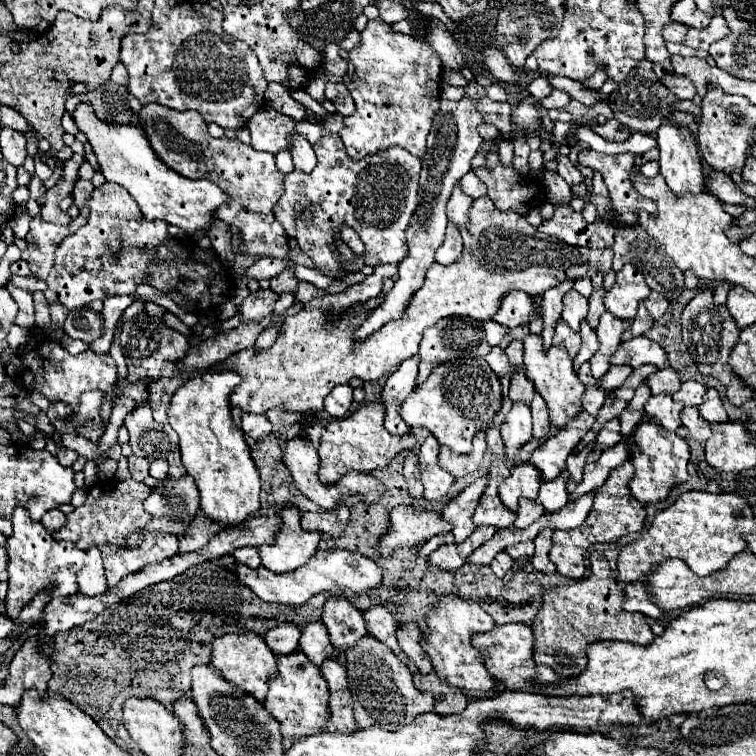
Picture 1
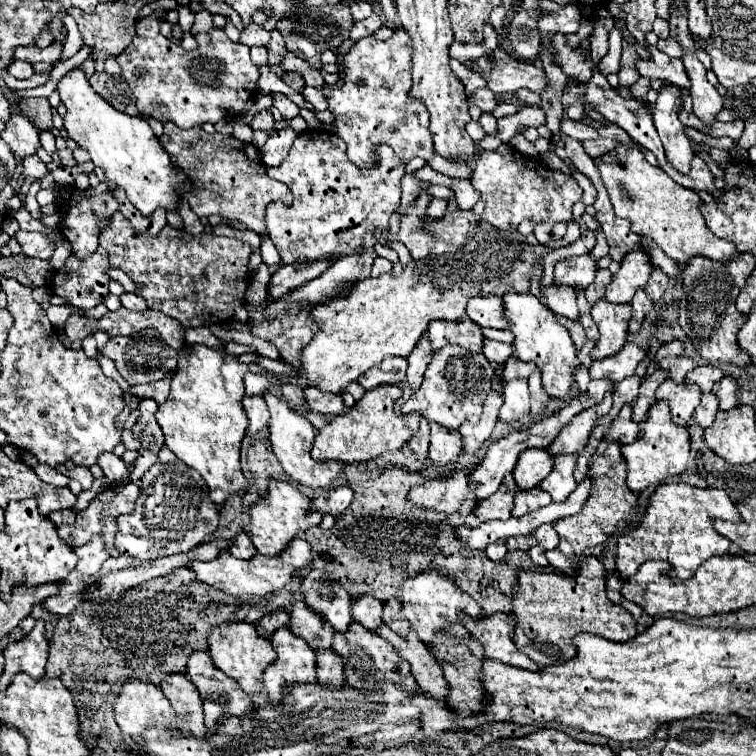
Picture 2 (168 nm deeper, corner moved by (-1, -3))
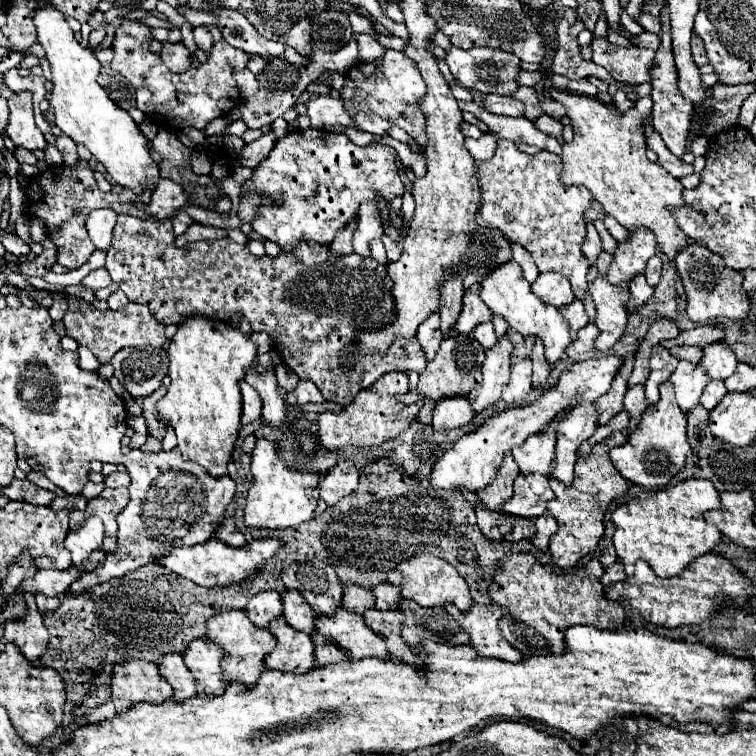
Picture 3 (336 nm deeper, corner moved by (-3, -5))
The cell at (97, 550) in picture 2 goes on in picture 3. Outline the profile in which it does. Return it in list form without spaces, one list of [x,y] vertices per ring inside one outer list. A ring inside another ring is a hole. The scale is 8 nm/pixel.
[[[87,517],[75,529],[69,529],[65,535],[65,545],[71,553],[73,565],[83,567],[89,555],[103,545],[103,523],[97,517]]]

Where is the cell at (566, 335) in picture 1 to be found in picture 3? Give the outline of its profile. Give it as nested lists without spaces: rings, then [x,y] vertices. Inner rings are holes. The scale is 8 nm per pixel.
[[[573,299],[573,303],[561,307],[561,313],[563,313],[563,317],[565,317],[565,321],[567,321],[567,325],[569,325],[573,337],[575,337],[577,331],[579,331],[581,327],[585,327],[587,321],[589,321],[589,317],[587,317],[587,313],[585,313],[585,309],[583,309],[581,299]]]

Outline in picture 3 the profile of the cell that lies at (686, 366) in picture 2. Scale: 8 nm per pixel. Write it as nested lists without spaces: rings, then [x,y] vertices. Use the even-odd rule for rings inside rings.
[[[679,345],[679,347],[673,347],[671,353],[677,359],[687,359],[691,363],[699,363],[701,355],[703,355],[703,349],[701,347],[693,347],[693,345]]]

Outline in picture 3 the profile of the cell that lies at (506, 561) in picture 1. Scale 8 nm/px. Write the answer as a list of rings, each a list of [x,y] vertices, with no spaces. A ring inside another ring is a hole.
[[[479,503],[475,507],[475,513],[477,524],[485,537],[487,537],[487,539],[491,539],[491,541],[501,541],[501,539],[503,539],[503,535],[496,527],[496,522],[499,515],[506,512],[504,510],[491,511],[484,504]]]

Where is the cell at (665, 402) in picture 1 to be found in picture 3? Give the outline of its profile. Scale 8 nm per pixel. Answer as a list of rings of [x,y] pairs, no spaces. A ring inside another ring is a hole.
[[[679,361],[677,369],[669,377],[669,381],[675,387],[675,395],[677,395],[677,403],[679,403],[681,411],[687,413],[699,403],[699,397],[701,397],[705,385],[709,383],[709,375],[705,375],[705,369],[701,365],[695,365],[689,361]]]

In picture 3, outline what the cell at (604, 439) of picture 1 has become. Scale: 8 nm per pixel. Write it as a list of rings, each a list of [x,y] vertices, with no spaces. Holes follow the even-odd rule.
[[[633,385],[633,387],[629,387],[627,393],[625,393],[625,409],[627,409],[629,415],[631,415],[629,429],[625,431],[627,435],[637,427],[639,417],[643,415],[645,407],[647,407],[647,405],[645,405],[645,391],[643,391],[643,385]]]

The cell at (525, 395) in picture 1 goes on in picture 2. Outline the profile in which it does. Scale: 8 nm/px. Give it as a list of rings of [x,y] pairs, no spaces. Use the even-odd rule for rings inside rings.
[[[509,357],[507,363],[505,363],[505,369],[503,369],[503,377],[505,379],[515,379],[515,377],[525,377],[529,379],[529,375],[535,371],[535,365],[533,363],[525,363],[517,357]]]

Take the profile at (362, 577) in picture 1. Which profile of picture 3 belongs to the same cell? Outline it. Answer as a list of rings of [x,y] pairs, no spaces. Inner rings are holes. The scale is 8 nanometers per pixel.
[[[213,537],[207,543],[201,543],[197,547],[177,547],[173,551],[169,551],[169,555],[157,557],[157,563],[171,569],[179,577],[185,577],[185,579],[197,583],[197,585],[223,587],[223,585],[239,583],[245,577],[255,575],[259,571],[259,567],[265,565],[273,557],[273,553],[281,547],[283,545],[277,539],[257,539],[257,541],[247,543],[245,547],[229,547]]]

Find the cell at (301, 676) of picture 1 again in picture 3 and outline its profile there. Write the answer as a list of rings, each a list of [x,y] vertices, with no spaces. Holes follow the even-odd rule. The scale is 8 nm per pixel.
[[[283,617],[273,619],[273,623],[269,623],[269,631],[275,635],[277,645],[265,657],[267,669],[307,673],[315,667],[315,655],[313,655],[315,645],[311,635],[305,635],[289,627]]]

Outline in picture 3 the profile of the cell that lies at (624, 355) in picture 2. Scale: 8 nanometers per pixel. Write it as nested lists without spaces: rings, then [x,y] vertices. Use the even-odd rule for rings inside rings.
[[[615,355],[573,363],[559,375],[559,381],[555,387],[547,389],[541,397],[537,397],[529,405],[521,405],[521,407],[505,409],[505,411],[497,409],[497,413],[491,415],[489,419],[483,419],[475,431],[463,435],[459,441],[455,441],[453,447],[435,463],[433,473],[443,473],[443,475],[431,475],[431,485],[441,487],[441,489],[467,487],[473,493],[487,487],[489,483],[493,483],[493,479],[497,475],[497,467],[507,449],[521,445],[531,433],[541,431],[545,421],[551,421],[563,409],[577,405],[577,403],[593,403],[595,399],[599,399],[609,389],[611,379],[619,371],[621,363],[623,363],[623,359],[615,357]]]

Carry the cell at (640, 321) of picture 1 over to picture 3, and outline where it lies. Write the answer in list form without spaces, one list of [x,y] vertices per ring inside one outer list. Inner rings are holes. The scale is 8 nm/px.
[[[637,275],[637,279],[631,279],[629,291],[631,291],[631,297],[637,301],[637,305],[643,305],[653,295],[653,287],[647,285],[645,275]]]

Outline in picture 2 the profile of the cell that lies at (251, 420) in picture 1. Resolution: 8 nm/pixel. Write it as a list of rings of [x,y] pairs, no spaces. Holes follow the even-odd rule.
[[[243,397],[243,407],[245,407],[247,419],[249,419],[247,435],[257,435],[259,431],[267,429],[269,411],[267,411],[263,397]]]

